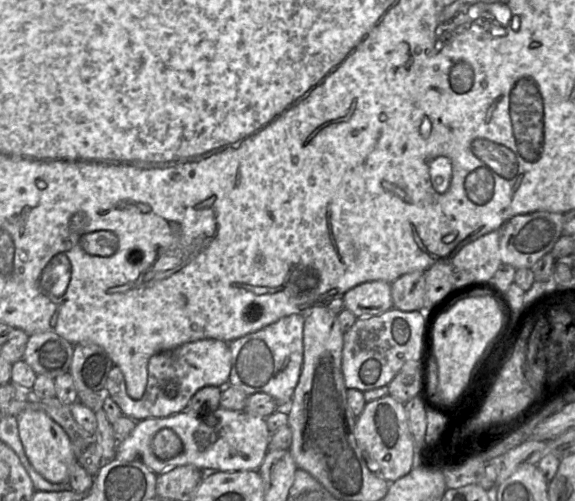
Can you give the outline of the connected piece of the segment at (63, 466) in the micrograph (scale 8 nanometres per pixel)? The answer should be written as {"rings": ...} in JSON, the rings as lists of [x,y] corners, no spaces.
{"rings":[[[25,410],[16,417],[20,440],[34,470],[51,483],[68,483],[69,465],[77,460],[67,433],[43,411]]]}

